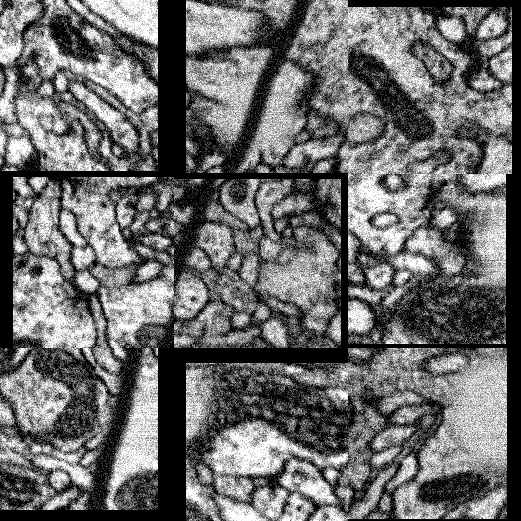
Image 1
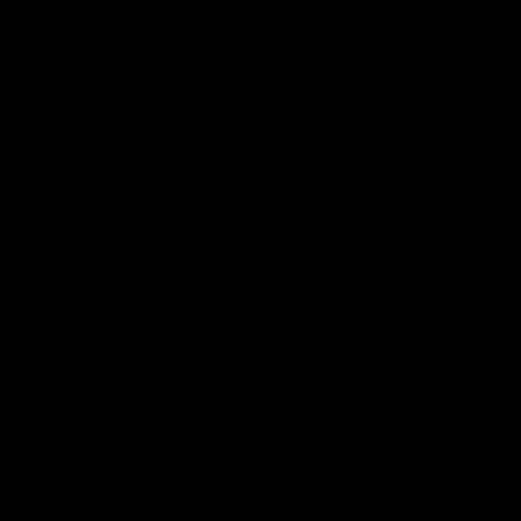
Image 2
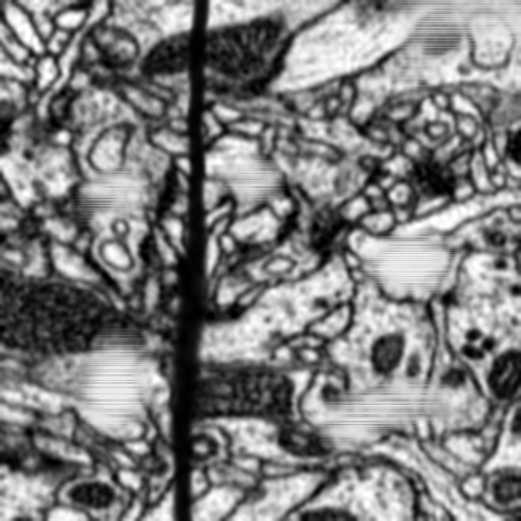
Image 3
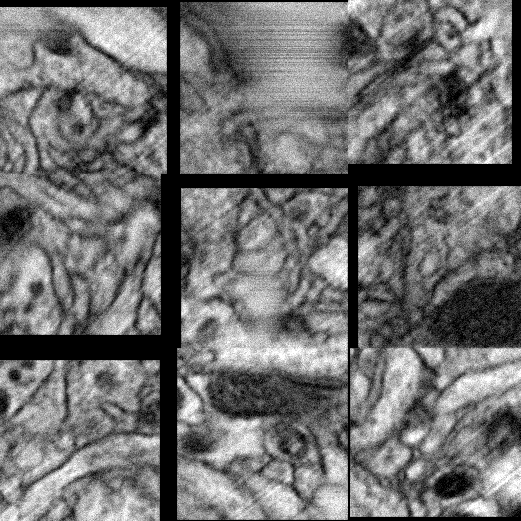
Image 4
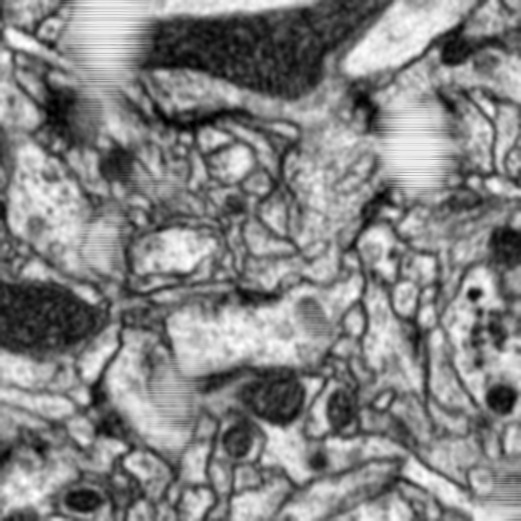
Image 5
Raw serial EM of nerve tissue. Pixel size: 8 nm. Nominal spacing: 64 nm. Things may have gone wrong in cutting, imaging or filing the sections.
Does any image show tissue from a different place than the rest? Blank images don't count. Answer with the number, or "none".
none

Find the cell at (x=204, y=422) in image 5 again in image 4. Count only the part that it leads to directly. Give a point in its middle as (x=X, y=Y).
(x=324, y=438)

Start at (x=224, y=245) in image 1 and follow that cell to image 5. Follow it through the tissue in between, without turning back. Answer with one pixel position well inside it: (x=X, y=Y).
(x=273, y=215)

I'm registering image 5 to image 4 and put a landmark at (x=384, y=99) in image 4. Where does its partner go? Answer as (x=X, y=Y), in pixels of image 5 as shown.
(x=116, y=115)

